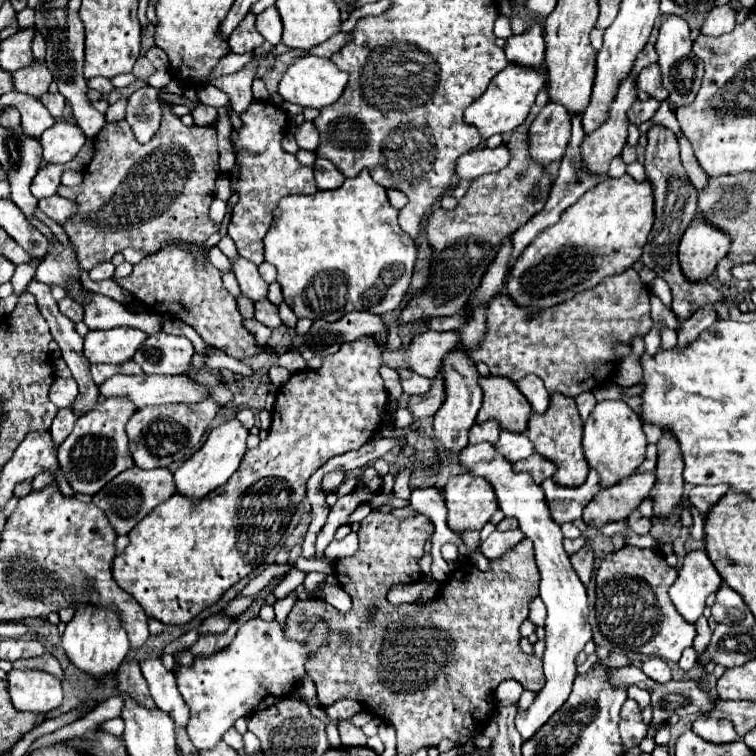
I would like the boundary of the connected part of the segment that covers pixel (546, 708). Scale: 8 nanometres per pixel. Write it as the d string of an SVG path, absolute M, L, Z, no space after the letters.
M488 442L480 444L470 444L460 452L460 462L466 466L474 476L484 476L496 496L498 496L498 506L508 518L518 520L518 528L524 532L526 538L534 542L534 554L536 554L536 564L540 570L540 598L544 600L548 608L548 618L546 618L546 650L544 650L544 674L546 674L546 684L544 690L538 692L534 704L526 712L518 712L515 716L516 730L520 732L522 740L530 740L536 730L542 728L542 724L548 722L548 718L568 700L572 692L572 680L576 678L576 656L582 652L586 642L592 640L592 628L588 622L588 600L586 600L586 590L572 570L572 564L568 560L568 554L562 548L562 532L560 526L552 520L544 492L540 486L534 484L532 476L526 472L516 472L512 468L512 462L504 460L498 452L494 452L494 446Z

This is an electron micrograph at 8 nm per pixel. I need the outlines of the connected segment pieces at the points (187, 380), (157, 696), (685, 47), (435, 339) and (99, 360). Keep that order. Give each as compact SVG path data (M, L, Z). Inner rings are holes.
M116 374L112 378L108 378L104 384L98 386L100 394L110 398L110 396L128 396L138 408L142 406L150 406L150 404L168 404L168 402L182 402L182 404L198 404L200 400L216 400L218 406L226 406L232 402L234 394L226 384L218 384L218 386L204 386L198 384L194 378L190 376L164 376L164 374L138 374L138 376L122 376Z
M160 658L142 660L140 662L142 674L150 686L150 694L156 706L172 716L176 726L188 724L188 706L176 688L176 676L172 670L166 670Z
M664 16L662 18L660 36L656 42L656 52L658 52L660 70L662 70L662 84L670 92L670 96L668 96L670 110L678 110L682 106L692 104L692 100L696 98L696 92L700 90L700 82L704 76L704 64L692 52L690 28L684 18L680 18L680 16Z
M428 330L420 336L414 336L412 344L408 344L408 354L404 356L416 374L434 378L436 374L440 374L440 364L444 362L444 356L456 346L460 346L458 332Z
M118 326L100 332L90 330L84 338L84 356L90 360L90 364L122 364L134 356L134 352L144 340L146 340L146 332L128 326Z

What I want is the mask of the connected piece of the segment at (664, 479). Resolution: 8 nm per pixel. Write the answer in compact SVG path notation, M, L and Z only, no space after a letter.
M662 432L658 440L658 466L656 466L656 484L650 492L654 498L654 512L658 516L670 514L682 502L684 488L684 460L680 460L680 446L668 432Z

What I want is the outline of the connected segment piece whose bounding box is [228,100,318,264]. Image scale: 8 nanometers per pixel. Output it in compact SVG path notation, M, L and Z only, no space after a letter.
M254 100L240 116L240 120L242 128L238 130L238 138L234 140L234 154L240 166L234 192L240 196L240 200L234 208L228 236L234 240L240 256L252 260L254 264L262 264L262 240L272 224L272 212L278 202L290 194L314 194L318 188L314 182L314 170L302 166L294 154L288 154L282 148L282 138L288 128L288 116L280 106Z

